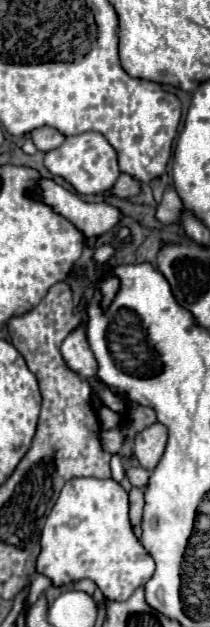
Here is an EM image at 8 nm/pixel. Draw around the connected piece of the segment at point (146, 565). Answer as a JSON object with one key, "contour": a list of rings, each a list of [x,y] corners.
{"contour":[[[72,479],[64,485],[52,513],[46,519],[42,539],[42,551],[38,557],[38,571],[54,581],[56,587],[68,585],[80,579],[92,579],[108,601],[126,601],[134,589],[142,587],[154,575],[154,559],[146,553],[136,539],[128,519],[128,493],[114,479]]]}

